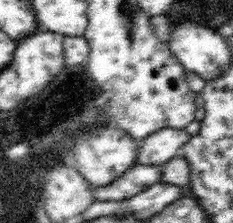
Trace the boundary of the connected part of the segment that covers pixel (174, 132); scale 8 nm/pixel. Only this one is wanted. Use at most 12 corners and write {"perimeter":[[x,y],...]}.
{"perimeter":[[163,128],[140,141],[137,163],[163,166],[191,137]]}

